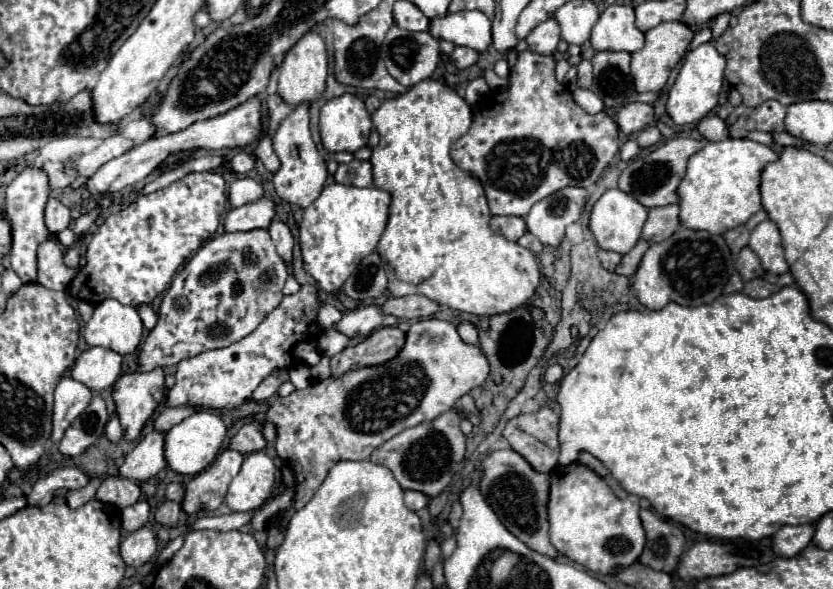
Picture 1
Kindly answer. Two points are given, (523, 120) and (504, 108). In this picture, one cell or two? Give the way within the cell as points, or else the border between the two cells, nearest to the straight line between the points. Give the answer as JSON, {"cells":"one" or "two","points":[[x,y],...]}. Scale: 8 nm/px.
{"cells":"one","points":[[515,114]]}

